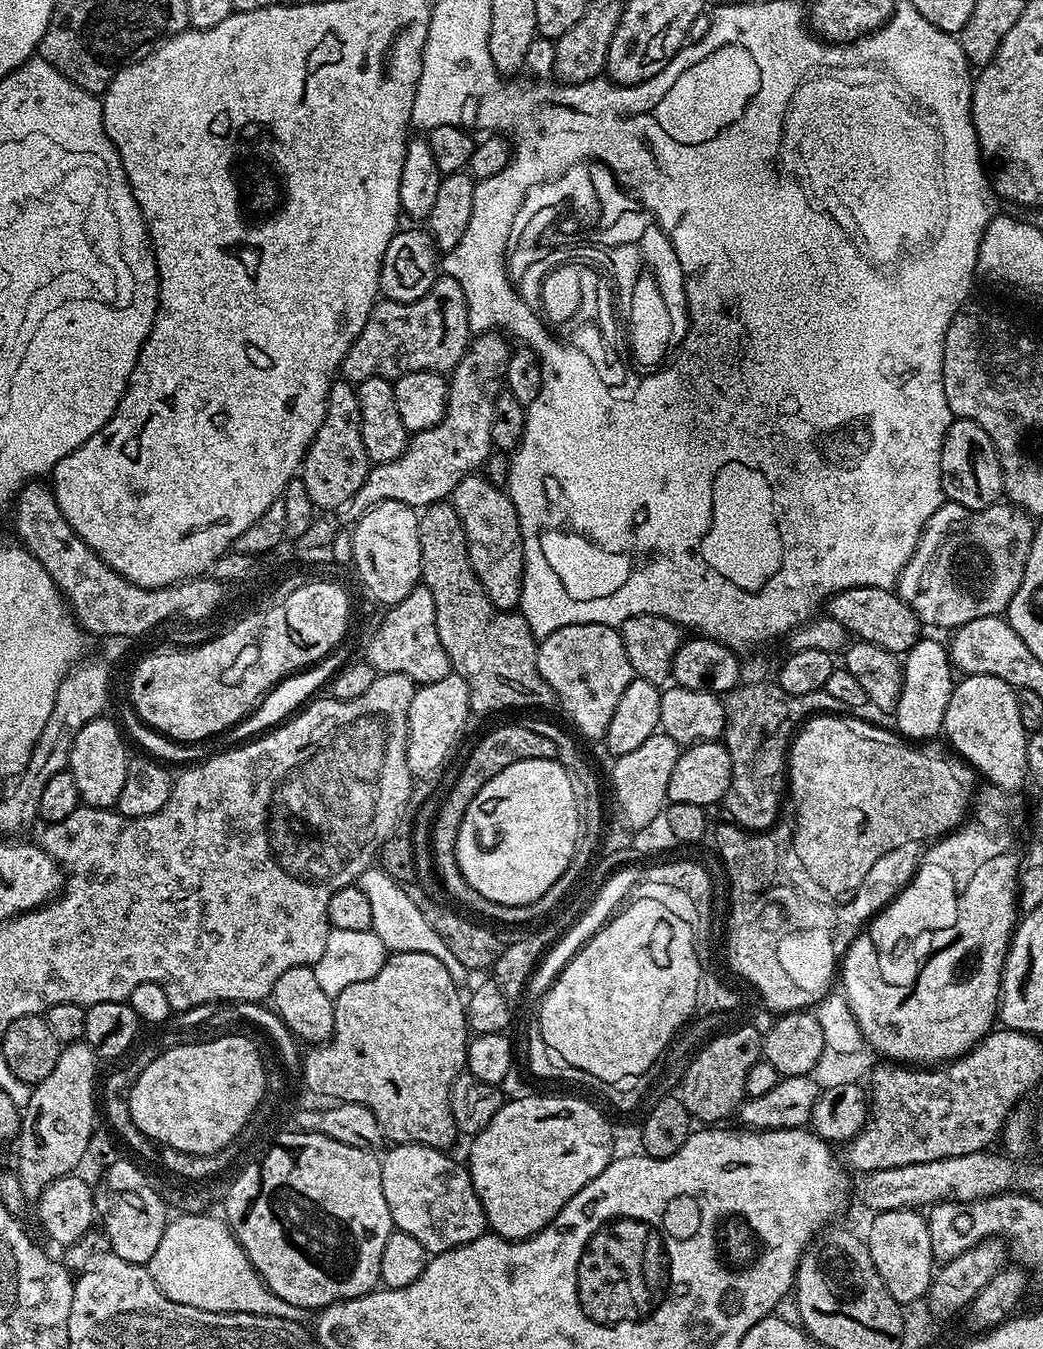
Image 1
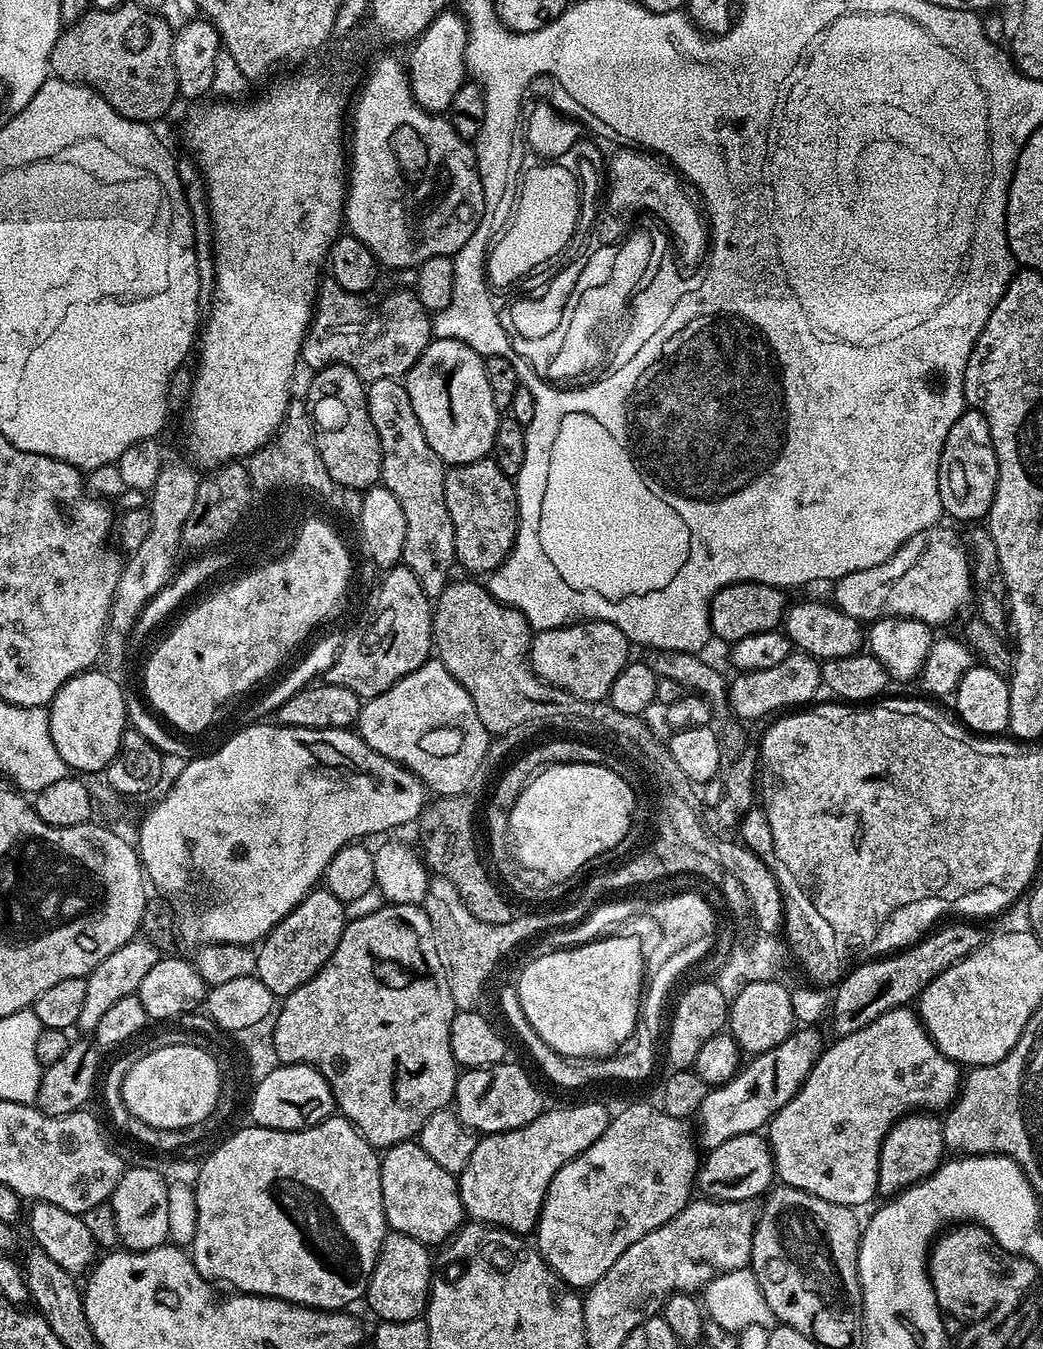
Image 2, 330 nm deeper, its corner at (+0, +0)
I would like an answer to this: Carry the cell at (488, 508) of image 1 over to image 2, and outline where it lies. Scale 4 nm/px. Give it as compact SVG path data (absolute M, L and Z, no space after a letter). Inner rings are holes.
M491 458L453 464L444 473L444 497L450 522L454 522L454 546L459 567L464 567L468 571L465 573L476 578L498 571L516 544L516 526L520 522L513 477L502 474Z

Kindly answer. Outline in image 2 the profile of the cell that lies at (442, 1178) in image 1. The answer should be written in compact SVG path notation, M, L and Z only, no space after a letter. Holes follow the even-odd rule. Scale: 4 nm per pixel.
M420 1143L394 1144L387 1149L380 1161L380 1177L384 1219L391 1231L418 1238L418 1242L429 1246L440 1246L455 1237L465 1223L466 1213L457 1177L442 1170L442 1166L422 1150Z

